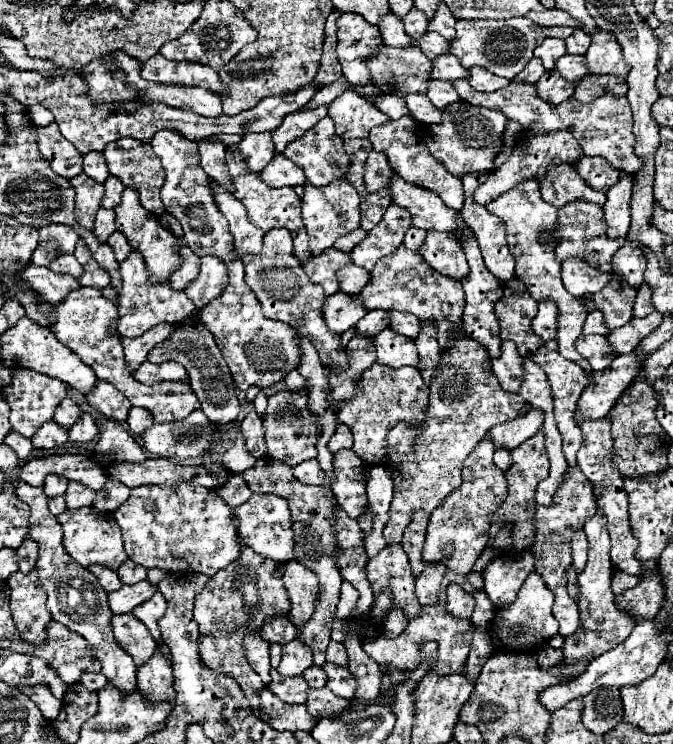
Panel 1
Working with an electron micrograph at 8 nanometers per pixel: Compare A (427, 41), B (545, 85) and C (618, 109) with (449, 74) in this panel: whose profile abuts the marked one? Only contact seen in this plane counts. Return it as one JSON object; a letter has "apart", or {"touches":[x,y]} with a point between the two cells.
{"A":{"touches":[439,55]},"B":"apart","C":{"touches":[459,78]}}

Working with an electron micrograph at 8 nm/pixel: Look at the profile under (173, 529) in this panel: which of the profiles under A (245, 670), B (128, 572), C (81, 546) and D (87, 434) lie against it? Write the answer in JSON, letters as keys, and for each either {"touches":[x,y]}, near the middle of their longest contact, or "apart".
{"A":{"touches":[231,562]},"B":{"touches":[137,564]},"C":{"touches":[120,534]},"D":"apart"}

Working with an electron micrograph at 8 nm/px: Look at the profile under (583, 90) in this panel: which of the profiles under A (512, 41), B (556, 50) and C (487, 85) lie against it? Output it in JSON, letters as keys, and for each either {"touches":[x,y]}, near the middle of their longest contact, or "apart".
{"A":"apart","B":"apart","C":"apart"}

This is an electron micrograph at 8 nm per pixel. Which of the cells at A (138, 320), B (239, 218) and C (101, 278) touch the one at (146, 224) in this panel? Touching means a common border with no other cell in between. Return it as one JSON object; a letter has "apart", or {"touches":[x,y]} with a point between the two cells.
{"A":{"touches":[147,268]},"B":"apart","C":"apart"}

